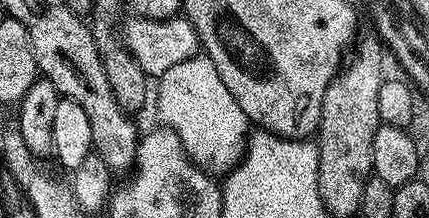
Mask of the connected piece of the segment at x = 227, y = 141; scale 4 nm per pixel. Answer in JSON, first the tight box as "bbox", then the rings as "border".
{"bbox":[153,53,249,171],"border":[[[203,53],[194,55],[158,76],[157,83],[159,92],[156,95],[154,92],[153,107],[155,103],[159,110],[158,122],[181,137],[187,156],[204,171],[232,171],[247,149],[249,120],[233,93],[225,89],[225,81],[221,81],[221,73],[217,73],[213,61]]]}

